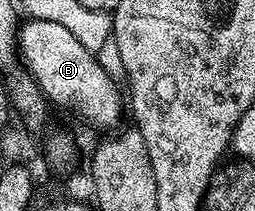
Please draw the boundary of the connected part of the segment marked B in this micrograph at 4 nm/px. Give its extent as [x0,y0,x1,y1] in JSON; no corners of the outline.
[18,18,124,132]

